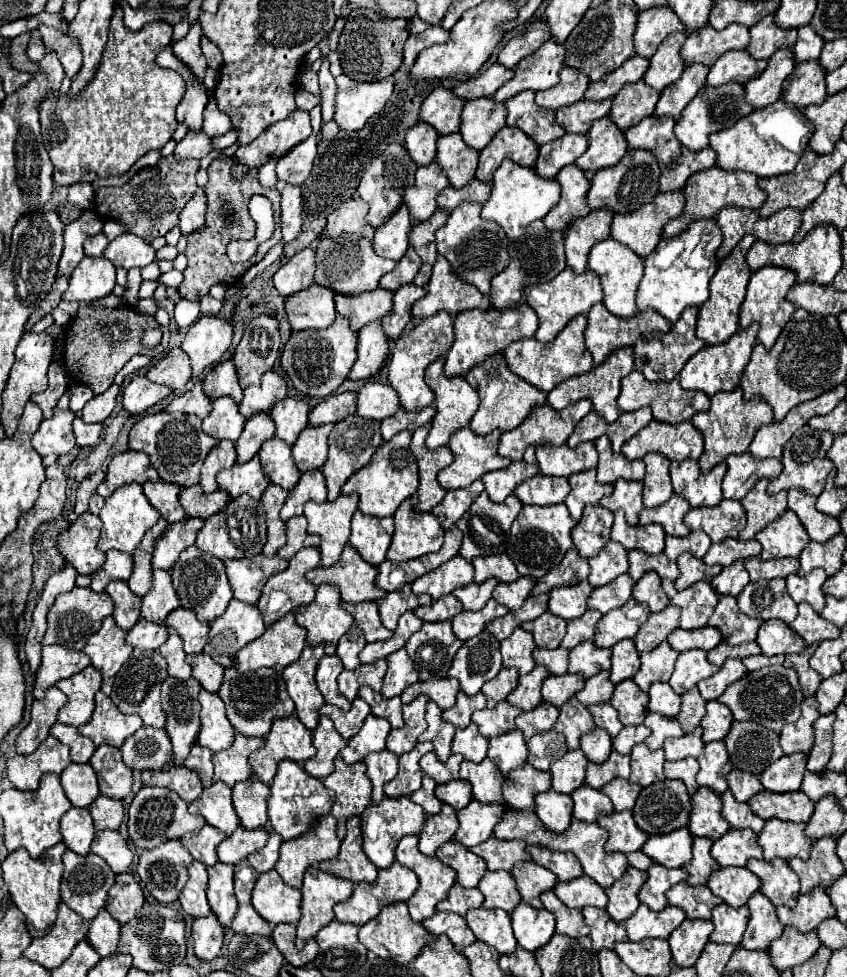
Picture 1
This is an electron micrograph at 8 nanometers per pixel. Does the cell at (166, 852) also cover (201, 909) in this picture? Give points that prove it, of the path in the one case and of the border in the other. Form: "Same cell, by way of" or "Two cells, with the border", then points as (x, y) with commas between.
Two cells, with the border (178, 902), (179, 893), (183, 890), (184, 884), (187, 883), (187, 869), (194, 860)

